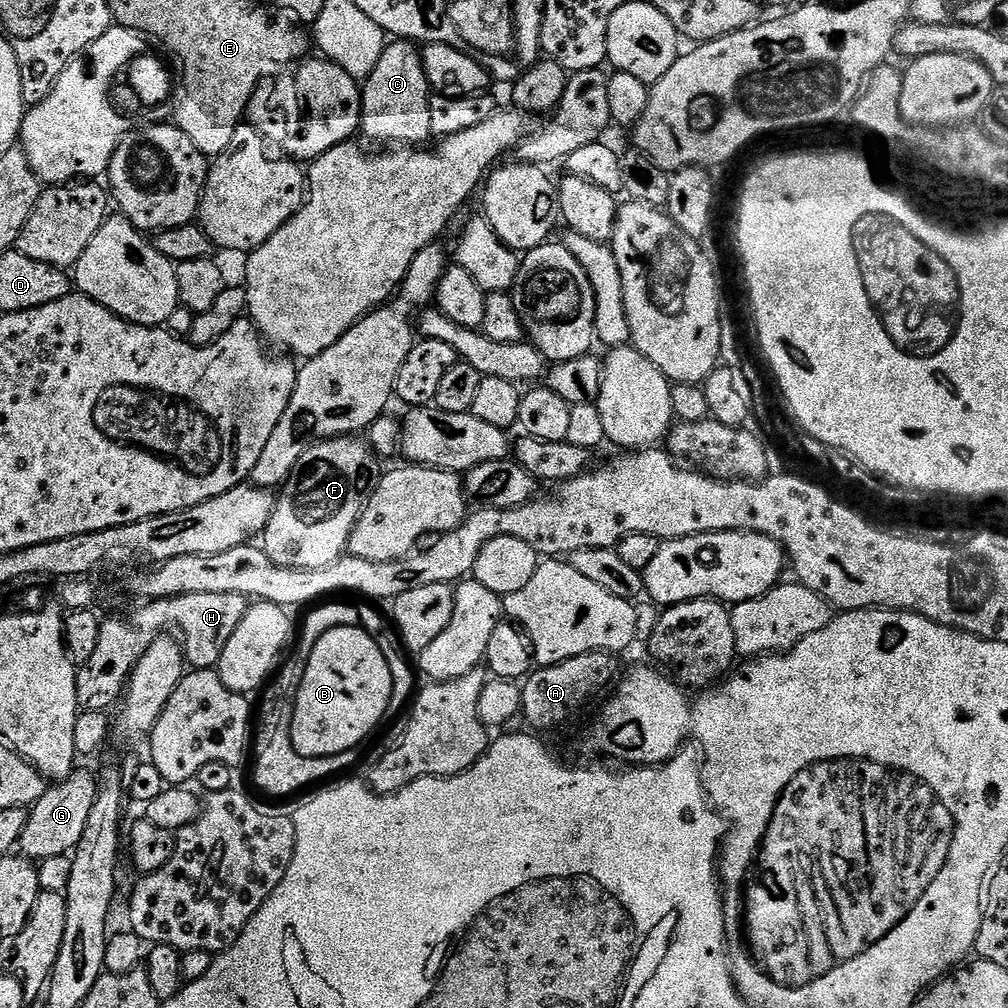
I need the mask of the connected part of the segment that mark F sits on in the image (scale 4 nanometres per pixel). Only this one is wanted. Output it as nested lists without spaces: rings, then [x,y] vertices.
[[[356,434],[335,436],[332,440],[323,440],[307,448],[302,458],[298,458],[298,466],[294,466],[292,475],[279,489],[272,517],[262,533],[262,547],[270,562],[302,570],[322,570],[338,562],[347,553],[350,534],[378,486],[382,475],[379,463],[381,461],[372,451],[371,444]]]

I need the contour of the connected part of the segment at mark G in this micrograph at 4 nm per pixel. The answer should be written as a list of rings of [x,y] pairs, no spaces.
[[[73,771],[65,780],[45,787],[42,798],[31,805],[26,830],[22,830],[18,845],[19,855],[39,862],[55,856],[67,856],[76,849],[82,838],[82,830],[86,830],[86,822],[90,819],[90,810],[94,810],[98,787],[95,775],[80,771]]]

